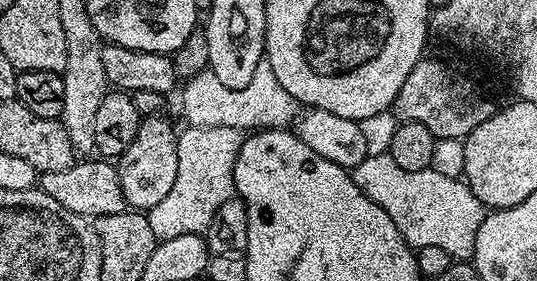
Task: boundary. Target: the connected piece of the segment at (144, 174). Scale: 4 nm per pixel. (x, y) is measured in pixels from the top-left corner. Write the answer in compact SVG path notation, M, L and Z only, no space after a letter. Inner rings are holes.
M145 116L138 127L138 135L134 135L134 143L130 143L115 162L118 183L122 183L122 195L136 211L149 211L156 207L166 198L178 178L178 133L162 116Z

